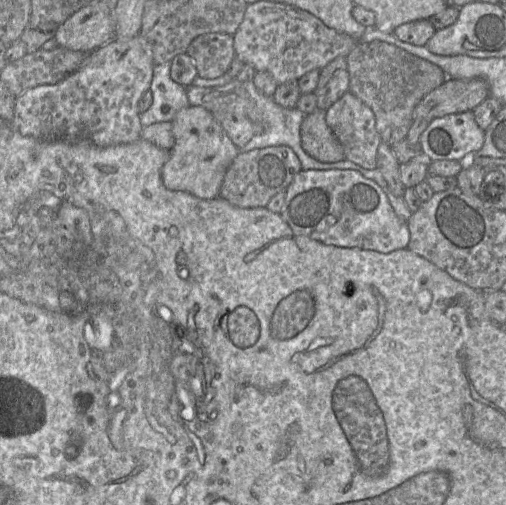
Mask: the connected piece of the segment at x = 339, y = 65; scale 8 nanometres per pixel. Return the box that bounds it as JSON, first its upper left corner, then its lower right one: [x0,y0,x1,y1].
[314,56,349,110]

